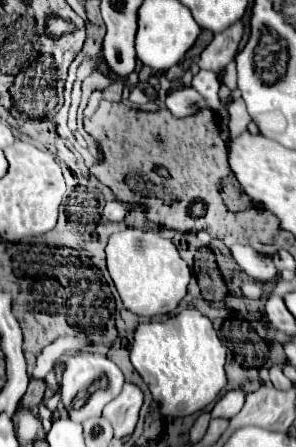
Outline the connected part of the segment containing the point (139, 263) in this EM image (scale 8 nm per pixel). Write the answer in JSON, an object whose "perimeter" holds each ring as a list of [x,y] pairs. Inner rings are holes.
{"perimeter":[[[127,227],[109,237],[105,253],[107,271],[115,283],[115,289],[121,295],[123,305],[131,313],[143,317],[165,315],[171,313],[185,297],[191,271],[187,263],[179,257],[177,247],[171,241],[163,239],[159,233]]]}

